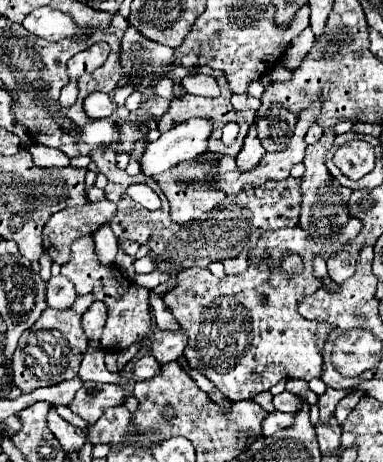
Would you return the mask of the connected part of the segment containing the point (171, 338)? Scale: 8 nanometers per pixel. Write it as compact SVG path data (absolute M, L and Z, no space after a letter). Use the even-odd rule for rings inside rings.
M154 331L152 335L152 343L150 343L150 349L152 349L152 355L162 363L170 363L170 361L176 361L182 351L186 347L186 335L182 331Z

